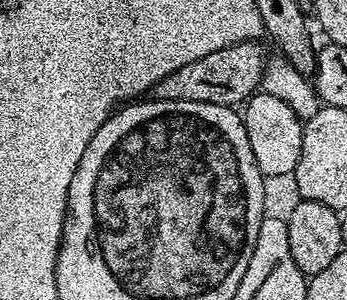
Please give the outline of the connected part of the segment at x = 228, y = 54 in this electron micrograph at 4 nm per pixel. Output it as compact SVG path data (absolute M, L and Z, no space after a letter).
M250 41L215 49L207 53L207 57L199 57L199 61L191 65L183 65L183 69L175 69L175 73L163 77L163 81L153 86L152 98L171 101L203 101L211 105L236 108L244 104L246 99L250 99L260 88L267 62L267 56L261 45L260 42Z

